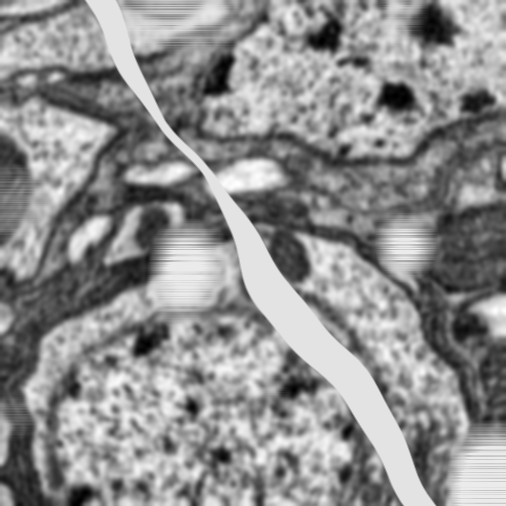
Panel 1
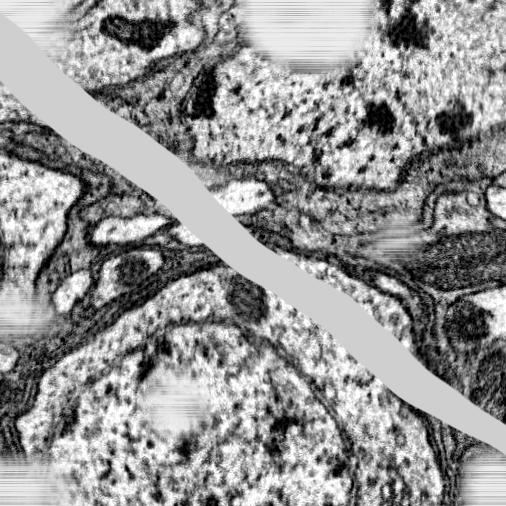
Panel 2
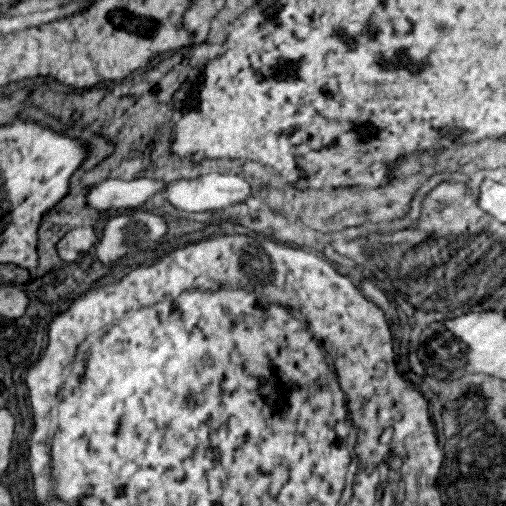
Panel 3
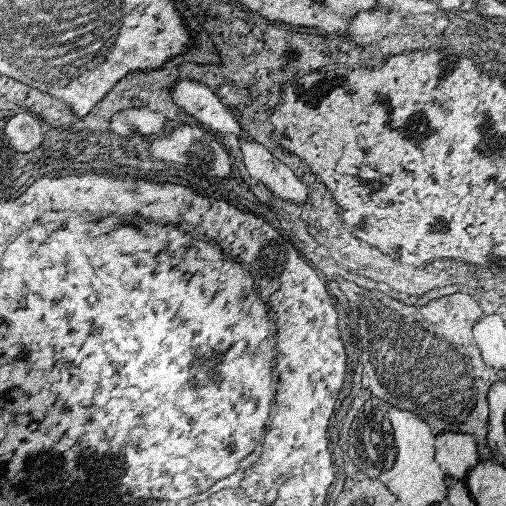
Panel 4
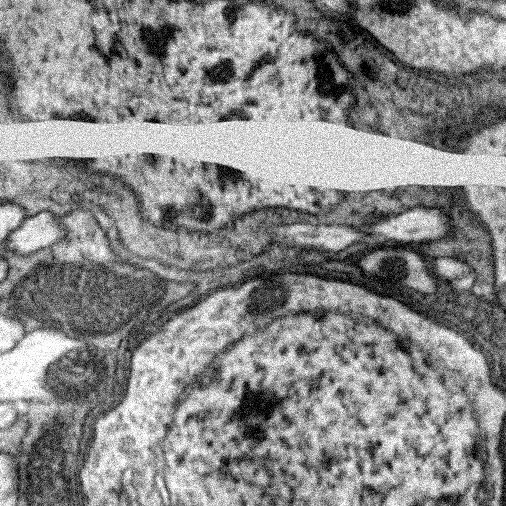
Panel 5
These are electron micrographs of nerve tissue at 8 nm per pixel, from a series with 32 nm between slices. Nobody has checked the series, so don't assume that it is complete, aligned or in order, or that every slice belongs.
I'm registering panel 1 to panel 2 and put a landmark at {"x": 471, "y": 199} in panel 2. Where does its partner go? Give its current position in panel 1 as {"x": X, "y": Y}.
{"x": 483, "y": 164}

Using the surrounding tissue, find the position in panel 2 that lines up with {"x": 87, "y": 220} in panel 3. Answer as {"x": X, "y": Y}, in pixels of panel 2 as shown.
{"x": 81, "y": 263}

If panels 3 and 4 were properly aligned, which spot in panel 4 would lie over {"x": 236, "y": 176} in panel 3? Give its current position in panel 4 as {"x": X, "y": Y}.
{"x": 306, "y": 189}

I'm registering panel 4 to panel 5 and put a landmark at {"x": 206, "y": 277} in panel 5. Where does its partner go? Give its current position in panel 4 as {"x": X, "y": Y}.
{"x": 332, "y": 264}

